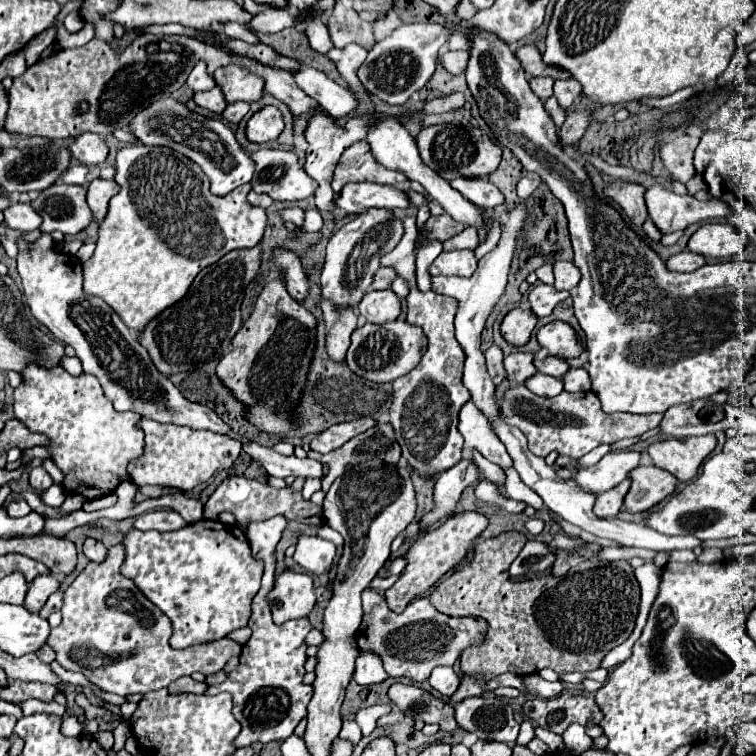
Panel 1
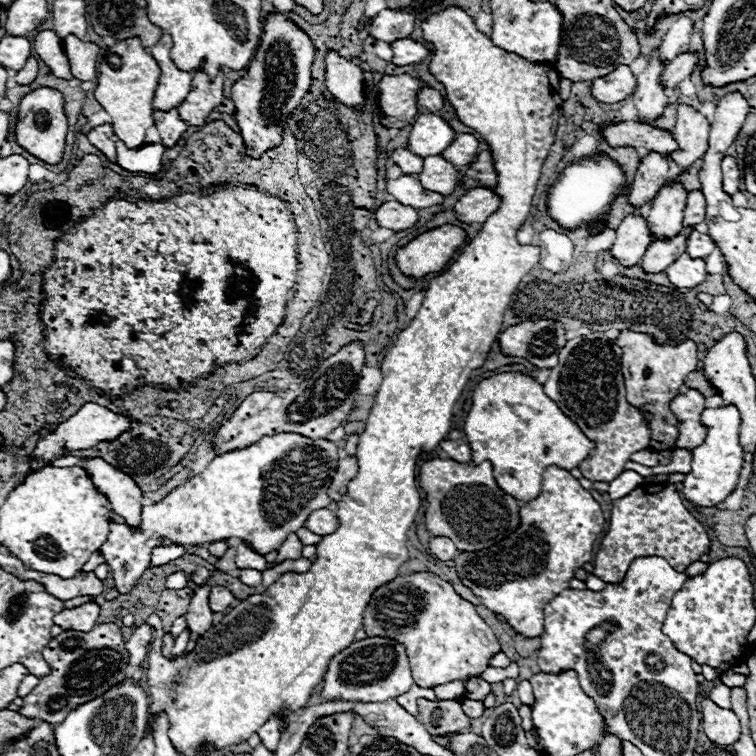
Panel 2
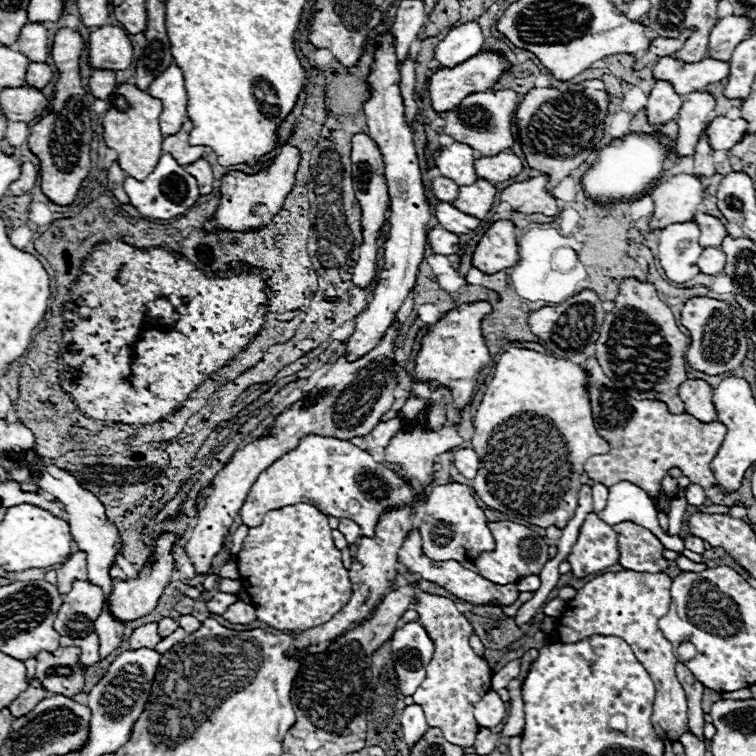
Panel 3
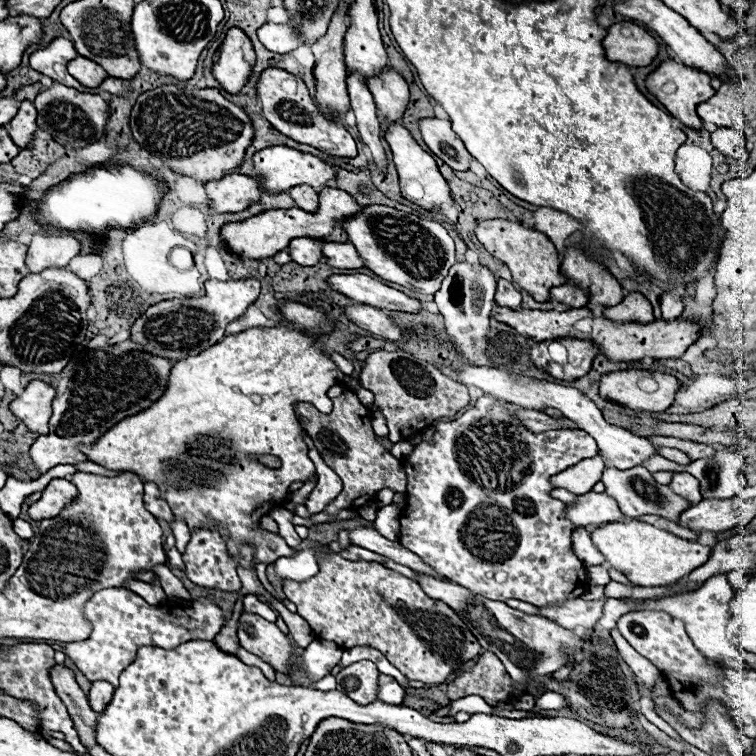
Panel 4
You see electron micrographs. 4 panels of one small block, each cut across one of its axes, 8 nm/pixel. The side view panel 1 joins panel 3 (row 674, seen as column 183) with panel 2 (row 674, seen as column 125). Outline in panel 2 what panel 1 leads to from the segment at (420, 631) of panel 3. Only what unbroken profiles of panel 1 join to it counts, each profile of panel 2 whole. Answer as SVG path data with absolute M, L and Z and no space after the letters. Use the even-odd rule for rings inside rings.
M364 638L352 642L348 648L338 652L334 660L328 662L328 670L316 698L324 700L362 700L362 702L384 702L396 698L402 692L408 692L414 686L406 648L396 640L386 638Z

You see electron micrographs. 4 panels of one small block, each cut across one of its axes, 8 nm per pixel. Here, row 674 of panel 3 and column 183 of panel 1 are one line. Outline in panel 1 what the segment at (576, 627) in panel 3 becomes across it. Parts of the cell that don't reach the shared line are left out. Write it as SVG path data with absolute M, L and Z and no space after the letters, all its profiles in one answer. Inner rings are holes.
M120 544L108 548L106 562L90 562L82 574L64 592L62 622L52 628L48 646L54 648L56 660L74 672L82 672L94 686L118 696L146 694L166 688L170 682L202 672L204 676L222 670L222 666L242 652L242 646L222 638L186 650L172 650L168 640L172 624L138 588L120 574L124 550Z

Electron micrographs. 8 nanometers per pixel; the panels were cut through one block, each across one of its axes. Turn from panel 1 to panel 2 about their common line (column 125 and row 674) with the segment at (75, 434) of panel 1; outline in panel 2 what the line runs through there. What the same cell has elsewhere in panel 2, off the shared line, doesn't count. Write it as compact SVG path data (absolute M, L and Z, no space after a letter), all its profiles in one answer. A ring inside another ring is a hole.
M432 572L396 576L380 586L362 614L362 628L370 638L382 636L404 644L412 678L420 688L480 676L490 666L488 660L502 650L492 628L478 616L476 606Z

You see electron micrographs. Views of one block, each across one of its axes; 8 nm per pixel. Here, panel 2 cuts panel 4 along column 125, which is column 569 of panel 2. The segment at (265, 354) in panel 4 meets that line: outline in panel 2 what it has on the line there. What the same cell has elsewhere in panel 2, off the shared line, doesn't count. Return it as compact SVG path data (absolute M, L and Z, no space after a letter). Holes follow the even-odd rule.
M518 372L486 378L474 388L464 432L472 448L472 464L490 460L498 486L520 502L540 494L542 472L548 466L572 470L594 448L584 432L544 394L542 384Z

